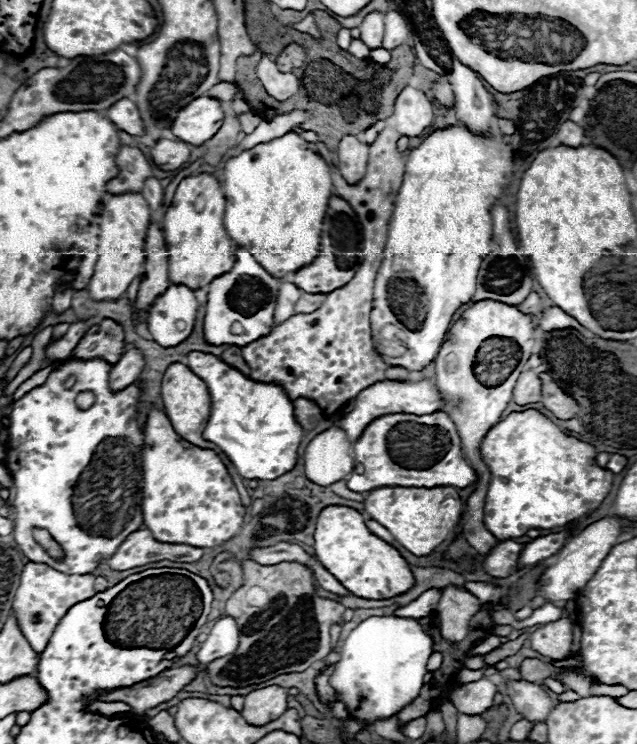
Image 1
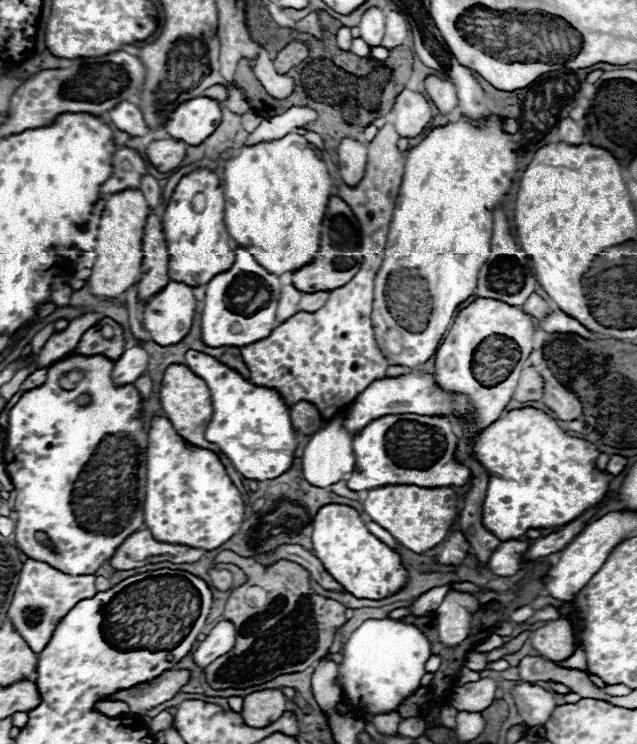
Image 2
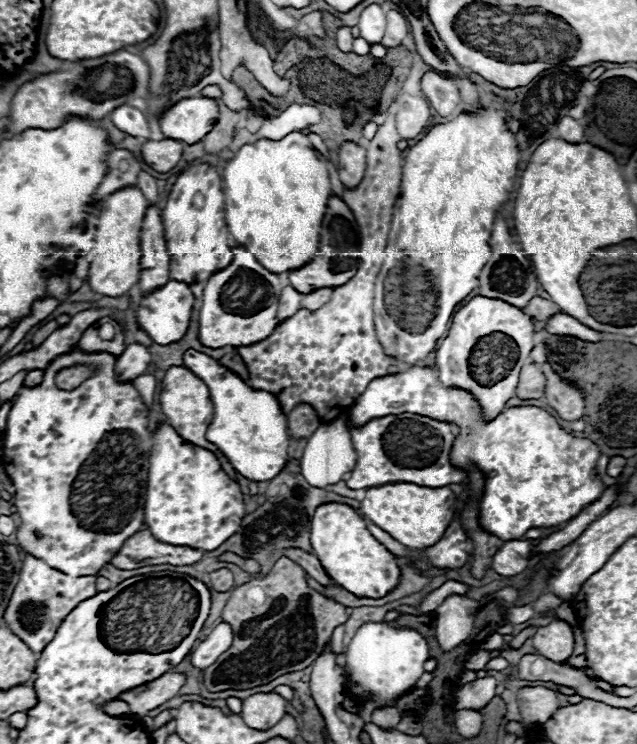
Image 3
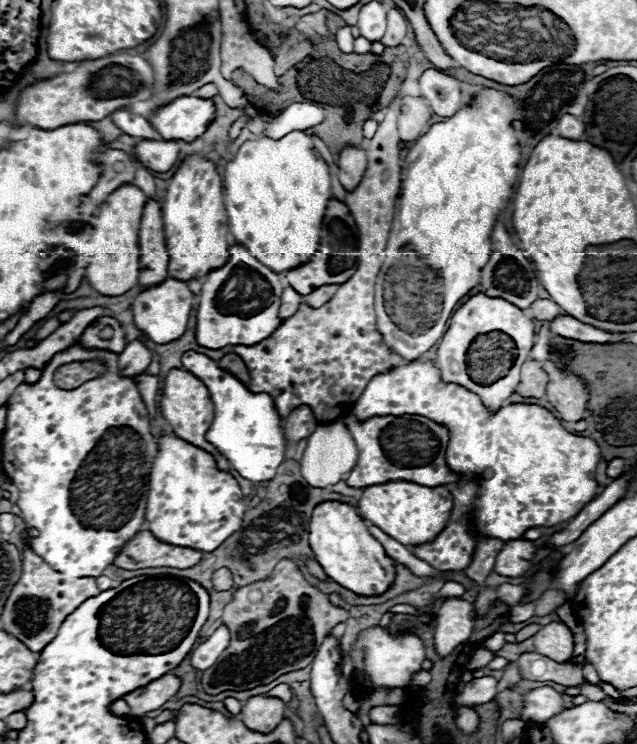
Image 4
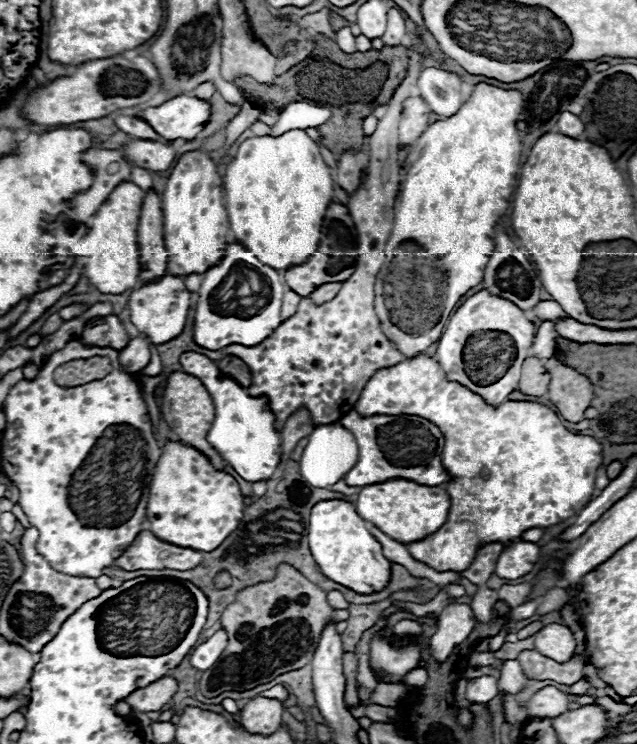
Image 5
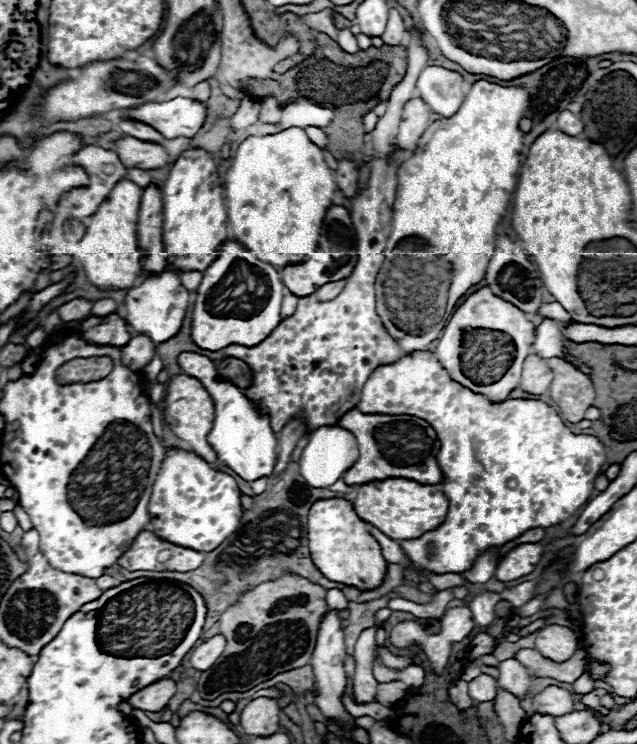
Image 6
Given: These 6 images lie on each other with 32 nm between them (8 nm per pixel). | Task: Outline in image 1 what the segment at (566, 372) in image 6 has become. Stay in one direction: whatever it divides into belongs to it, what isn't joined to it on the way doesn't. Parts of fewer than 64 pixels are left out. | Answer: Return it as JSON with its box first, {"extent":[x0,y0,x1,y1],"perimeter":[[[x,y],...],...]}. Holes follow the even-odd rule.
{"extent":[540,378,578,420],"perimeter":[[[552,378],[542,380],[542,400],[540,402],[544,404],[546,410],[550,410],[560,420],[568,420],[578,414],[576,400],[564,394]]]}

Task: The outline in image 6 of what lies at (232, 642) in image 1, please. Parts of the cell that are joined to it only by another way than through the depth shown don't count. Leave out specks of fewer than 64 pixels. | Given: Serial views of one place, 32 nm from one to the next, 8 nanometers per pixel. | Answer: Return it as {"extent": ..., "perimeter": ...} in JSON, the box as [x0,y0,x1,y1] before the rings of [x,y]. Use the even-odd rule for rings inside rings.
{"extent":[190,634,226,672],"perimeter":[[[222,634],[212,636],[210,640],[206,640],[204,644],[200,644],[200,646],[192,652],[192,656],[190,656],[192,668],[196,668],[196,670],[200,670],[200,672],[208,670],[210,666],[214,666],[214,662],[216,662],[218,656],[224,652],[224,648],[226,648],[226,638],[224,638]]]}

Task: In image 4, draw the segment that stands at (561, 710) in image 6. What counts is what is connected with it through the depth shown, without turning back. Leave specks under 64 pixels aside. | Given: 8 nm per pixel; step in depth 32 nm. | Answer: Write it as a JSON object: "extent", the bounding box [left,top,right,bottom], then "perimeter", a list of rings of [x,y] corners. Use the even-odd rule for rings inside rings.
{"extent":[522,688,564,724],"perimeter":[[[534,688],[524,694],[522,700],[522,720],[526,724],[530,722],[546,722],[548,718],[556,716],[560,710],[564,710],[564,696],[558,694],[554,688]]]}

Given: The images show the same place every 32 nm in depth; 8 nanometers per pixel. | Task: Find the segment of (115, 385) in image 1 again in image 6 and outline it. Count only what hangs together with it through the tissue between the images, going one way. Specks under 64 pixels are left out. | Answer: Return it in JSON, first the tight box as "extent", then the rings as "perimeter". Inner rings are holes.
{"extent":[122,334,154,370],"perimeter":[[[138,334],[122,348],[122,364],[128,364],[132,370],[142,370],[152,360],[152,352],[154,342],[146,334]]]}

